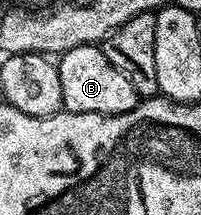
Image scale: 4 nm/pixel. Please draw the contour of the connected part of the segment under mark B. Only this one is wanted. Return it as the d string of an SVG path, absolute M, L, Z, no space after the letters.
M90 43L74 47L64 51L58 56L57 66L61 77L61 97L63 98L63 110L73 113L101 113L102 115L116 115L133 109L141 101L137 89L109 61L109 57L103 51L102 46Z

